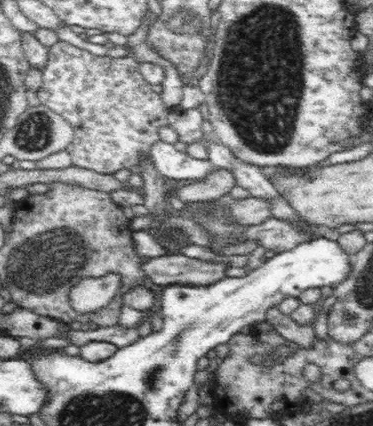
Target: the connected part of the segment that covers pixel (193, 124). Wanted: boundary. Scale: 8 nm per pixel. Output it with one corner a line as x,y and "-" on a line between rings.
196,108
170,110
168,124
179,136
179,141
190,145
206,137
203,118

